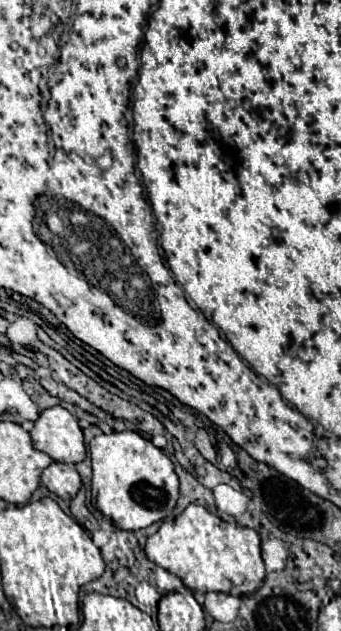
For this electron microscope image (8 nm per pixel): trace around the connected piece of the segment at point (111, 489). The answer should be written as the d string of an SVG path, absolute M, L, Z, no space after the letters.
M112 432L112 434L100 434L90 440L90 456L92 456L92 490L96 492L96 506L98 510L112 518L116 528L120 530L142 530L150 524L164 520L172 514L176 502L178 502L178 476L174 472L172 460L156 448L150 440L142 438L136 432Z

